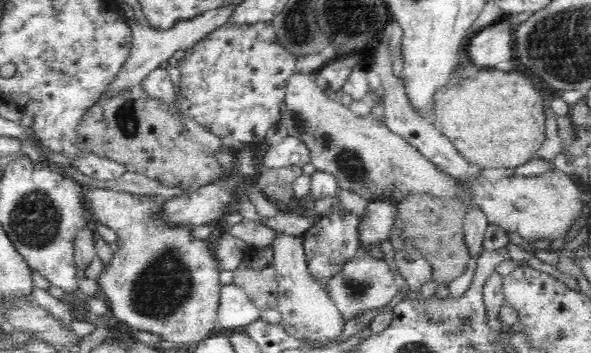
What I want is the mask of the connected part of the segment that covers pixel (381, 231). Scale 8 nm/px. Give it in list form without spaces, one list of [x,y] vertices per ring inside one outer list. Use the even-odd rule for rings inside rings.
[[[382,200],[381,203],[369,202],[366,218],[361,220],[361,248],[360,252],[366,253],[366,245],[378,247],[380,242],[389,241],[389,235],[395,223],[398,206]]]

